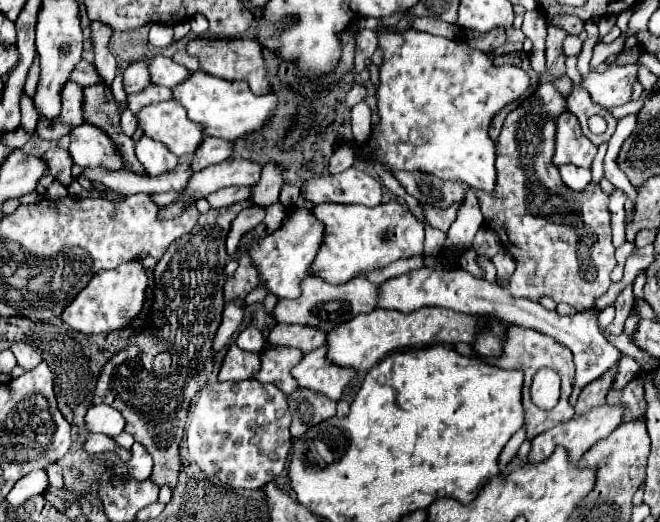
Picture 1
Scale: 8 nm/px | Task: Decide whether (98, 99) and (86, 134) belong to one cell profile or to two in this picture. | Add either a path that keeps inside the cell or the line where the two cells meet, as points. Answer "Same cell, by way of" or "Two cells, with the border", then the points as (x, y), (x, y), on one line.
Two cells, with the border (84, 122), (96, 125), (107, 134), (107, 137), (111, 138), (115, 149), (123, 157), (126, 168)

